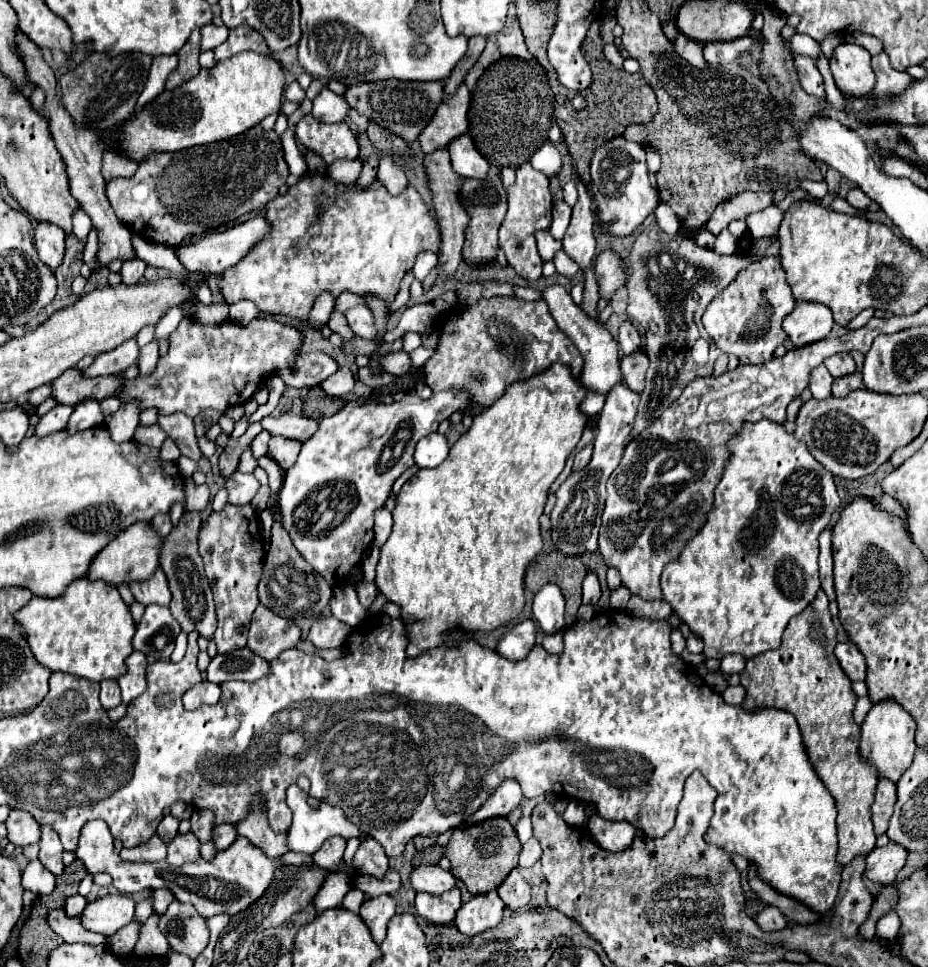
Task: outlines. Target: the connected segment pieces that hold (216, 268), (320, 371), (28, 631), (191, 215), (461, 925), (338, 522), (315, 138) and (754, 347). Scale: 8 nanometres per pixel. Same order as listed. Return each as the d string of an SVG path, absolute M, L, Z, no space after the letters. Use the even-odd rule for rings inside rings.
M252 217L252 219L248 219L242 225L236 225L232 229L226 229L224 233L206 235L198 243L178 247L176 249L176 257L186 267L186 271L192 271L192 273L198 271L198 273L204 273L204 275L220 275L224 269L236 265L266 233L268 233L266 219L264 217Z
M310 351L298 355L296 363L292 365L292 371L280 371L280 377L286 385L292 387L316 387L336 371L338 363L334 357L322 351Z
M80 577L56 599L32 597L26 607L16 611L14 621L22 627L34 659L50 671L72 673L90 681L118 679L126 673L124 661L132 653L134 619L114 585Z
M254 125L252 129L218 143L190 147L176 153L150 155L144 163L140 163L134 177L112 179L106 185L106 195L116 217L124 225L146 239L178 247L188 235L204 235L250 211L264 209L264 205L278 195L278 189L286 183L286 177L288 165L284 161L280 137L274 131L264 131L260 125Z
M496 891L480 893L472 897L468 903L462 903L462 907L456 913L456 929L468 937L474 937L482 931L488 931L496 927L504 913L504 901L496 895Z
M442 391L432 393L432 397L422 399L416 393L406 395L400 401L390 405L384 403L366 403L360 399L350 399L340 413L332 417L324 417L318 421L316 433L302 443L302 451L298 461L284 473L284 483L278 493L278 513L280 525L288 531L294 547L300 555L320 573L330 587L336 587L344 581L344 577L360 563L364 551L368 551L374 539L374 511L384 507L390 497L394 481L414 465L414 447L424 437L438 429L440 421L448 419L456 411L464 411L470 405L470 397L458 391ZM332 511L338 511L332 523L322 523L322 519L314 521L314 517L332 517Z
M306 115L300 119L296 133L302 145L324 157L326 165L332 165L340 157L358 157L358 141L346 123L320 123L312 115Z
M764 257L762 261L754 261L742 269L736 281L716 295L716 299L706 307L702 323L722 353L734 353L742 365L760 365L772 359L774 349L788 339L782 321L794 305L796 301L792 299L778 257Z

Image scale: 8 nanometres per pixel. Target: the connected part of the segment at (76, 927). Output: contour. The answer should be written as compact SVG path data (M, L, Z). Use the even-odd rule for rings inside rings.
M62 909L48 911L48 923L52 931L56 931L66 943L90 943L90 945L106 945L108 939L100 933L86 931L82 927L80 917L66 917Z

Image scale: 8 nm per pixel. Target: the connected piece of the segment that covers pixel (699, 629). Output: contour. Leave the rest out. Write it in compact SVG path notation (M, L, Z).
M772 421L746 423L742 433L728 443L728 449L732 451L732 457L726 463L724 475L720 479L716 491L714 491L714 505L712 505L712 511L708 513L706 525L692 537L692 541L688 541L688 545L682 549L682 553L676 559L672 559L672 563L668 563L668 567L664 569L664 573L662 573L662 595L664 595L664 599L668 599L674 613L680 617L680 621L688 623L690 631L704 641L704 655L706 657L722 659L724 655L738 653L738 655L744 655L746 659L750 659L750 657L760 655L764 651L778 649L788 621L794 615L802 613L810 605L810 601L816 597L816 593L820 589L820 579L818 579L818 535L830 523L832 513L840 507L840 497L836 493L832 473L826 471L820 463L816 463L816 459L812 459L810 451L806 451L804 443L800 443L794 435L790 435L782 425L776 425Z

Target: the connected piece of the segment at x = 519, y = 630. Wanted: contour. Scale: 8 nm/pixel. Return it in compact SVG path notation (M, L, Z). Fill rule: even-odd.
M522 621L508 631L500 643L498 643L498 653L510 661L520 661L524 659L530 649L536 645L536 623L534 621Z

